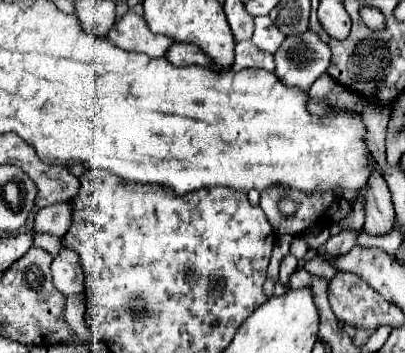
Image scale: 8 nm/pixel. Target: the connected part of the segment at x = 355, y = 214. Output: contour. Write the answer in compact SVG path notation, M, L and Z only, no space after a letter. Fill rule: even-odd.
M362 197L358 198L352 211L339 223L335 223L330 228L331 236L335 236L342 230L358 231L363 229L364 225L364 207Z

